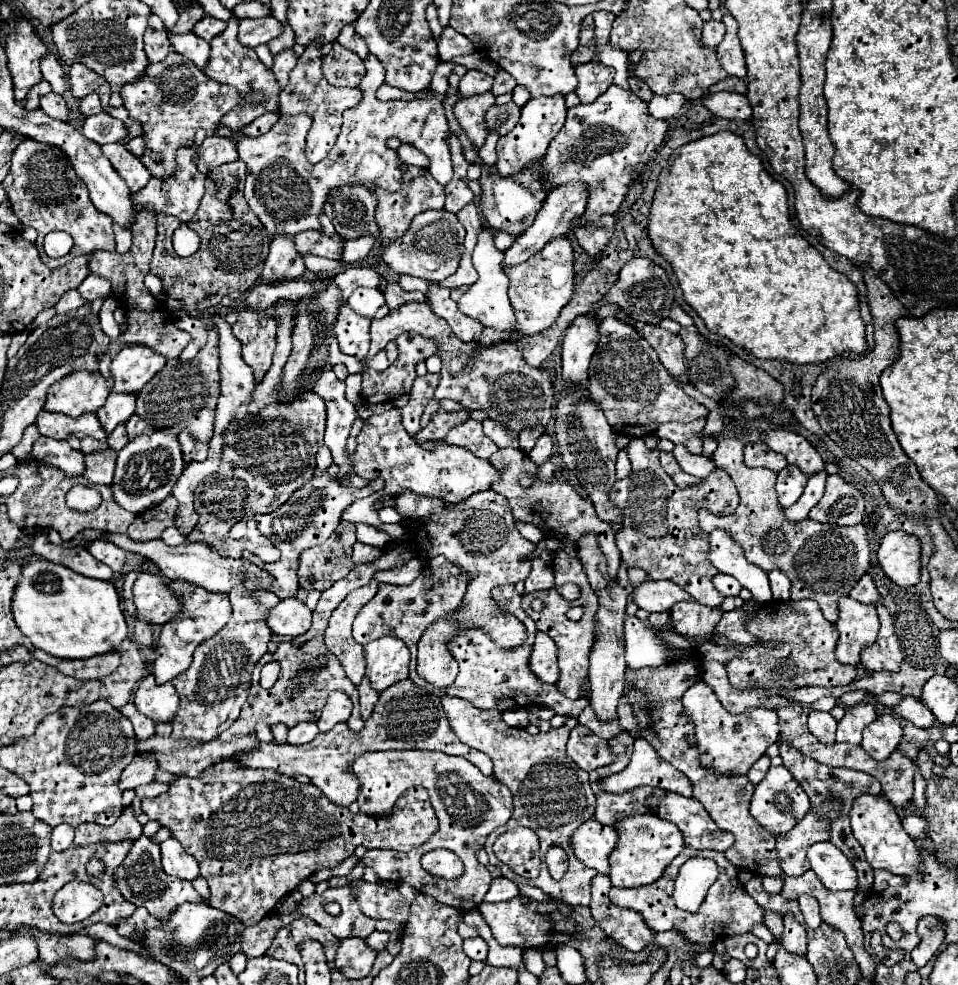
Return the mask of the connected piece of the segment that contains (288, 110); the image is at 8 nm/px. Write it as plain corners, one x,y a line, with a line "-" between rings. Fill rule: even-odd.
306,50
294,70
290,72
290,82
280,94
280,114
298,114
308,112
314,116
314,124
306,138
306,156
312,164
324,160
328,152
332,150
337,136
340,133
340,117
344,110
356,106
360,102
360,90
358,88
336,88
328,84
320,70
320,50

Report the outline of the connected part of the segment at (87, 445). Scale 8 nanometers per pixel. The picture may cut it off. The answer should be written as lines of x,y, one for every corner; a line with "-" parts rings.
84,438
82,440
82,452
92,454
94,450
106,450
108,444
104,440
94,440
94,438

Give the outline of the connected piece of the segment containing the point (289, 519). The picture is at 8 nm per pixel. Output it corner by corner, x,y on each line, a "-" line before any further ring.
328,474
314,476
310,482
306,482
306,486
302,486
300,490
296,490
290,496
290,500
284,506
280,506
274,514
258,514
258,516
254,516
256,522
258,522
260,534
264,534
266,538
270,538
270,542
280,550
280,560
276,560
274,564
262,564
262,560
258,560
256,556
252,556
250,552
244,552
244,558
248,562
260,566
262,570
266,570
270,576
274,576
274,582
272,582
270,590
280,600
296,596
296,592
298,592
296,570
298,570
300,554
306,548
312,548
312,546
318,546
318,544
326,542
328,536
338,526
344,508
350,506
358,498
374,494
376,490
382,490
382,482
374,482
372,480
366,488
358,490
358,488
352,488
352,486
342,486
336,478
330,478

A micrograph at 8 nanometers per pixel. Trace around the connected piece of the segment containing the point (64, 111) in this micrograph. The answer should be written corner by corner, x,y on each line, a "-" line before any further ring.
46,94
40,98
40,108
52,116
52,118
58,118
58,120
68,120
68,106
64,102
64,98
60,94

